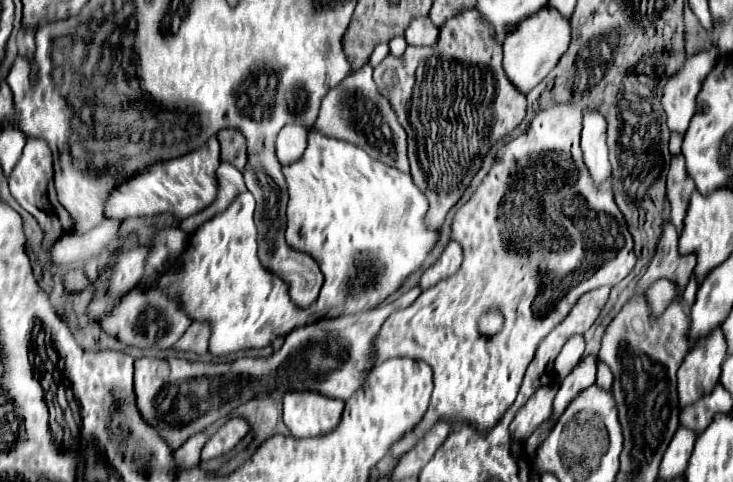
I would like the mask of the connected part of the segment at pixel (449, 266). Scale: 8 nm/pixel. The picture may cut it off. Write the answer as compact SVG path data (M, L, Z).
M449 242L443 250L443 254L437 258L437 262L433 266L429 266L423 274L421 274L421 280L419 280L419 288L429 288L433 284L437 284L439 280L443 278L449 278L457 272L457 268L461 266L461 246L457 242Z

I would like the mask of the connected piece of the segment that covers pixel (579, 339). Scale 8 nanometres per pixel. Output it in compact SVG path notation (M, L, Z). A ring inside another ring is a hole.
M573 336L573 338L569 338L565 342L561 354L555 360L555 370L557 370L559 378L565 378L577 366L577 362L583 356L583 352L585 352L585 340L583 340L583 336Z

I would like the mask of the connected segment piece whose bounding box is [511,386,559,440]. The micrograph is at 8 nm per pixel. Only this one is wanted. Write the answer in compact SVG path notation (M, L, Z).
M541 386L527 404L517 412L515 420L511 422L511 436L515 440L527 440L527 436L545 420L551 416L553 410L553 398L557 394L557 386Z

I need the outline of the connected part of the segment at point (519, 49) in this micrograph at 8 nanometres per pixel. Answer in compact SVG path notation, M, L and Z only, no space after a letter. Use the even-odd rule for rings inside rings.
M545 6L531 18L523 20L503 42L503 70L509 82L517 86L517 90L521 90L523 94L533 90L555 68L555 64L567 50L569 40L571 40L569 20L563 18L553 8Z

